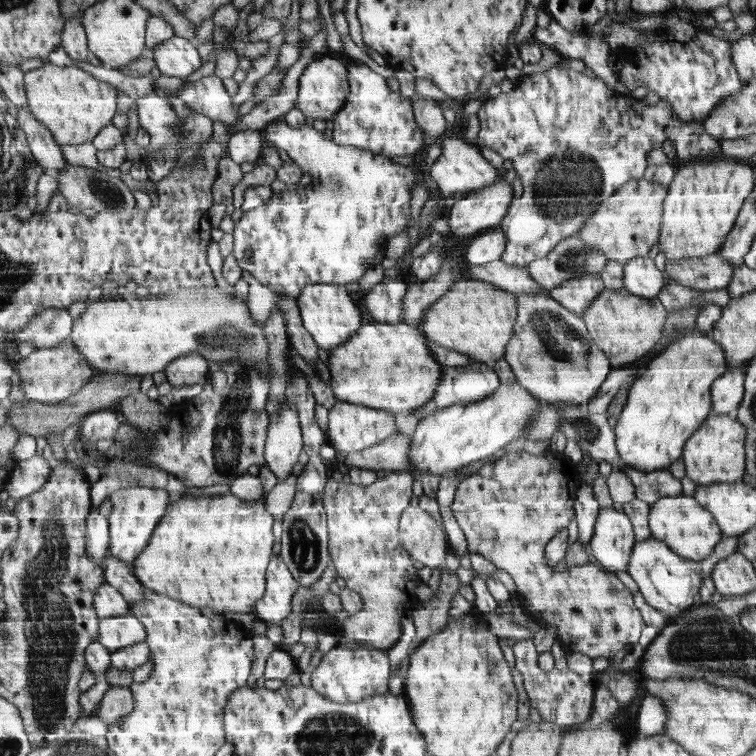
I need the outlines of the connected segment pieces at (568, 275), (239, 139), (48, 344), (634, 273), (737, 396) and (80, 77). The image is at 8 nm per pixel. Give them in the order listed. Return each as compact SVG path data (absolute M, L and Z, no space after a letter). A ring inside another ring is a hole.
M581 235L563 239L545 258L529 264L531 277L549 294L561 284L585 274L601 275L609 257L585 243Z
M256 130L237 131L235 135L230 137L228 143L232 159L237 165L251 162L260 163L263 154L263 148L267 144L264 135Z
M51 308L49 312L43 312L35 316L32 323L23 330L23 338L27 338L29 344L35 344L37 349L53 348L55 342L69 339L73 332L73 318L66 309Z
M648 257L631 259L625 265L625 287L633 294L655 298L663 286L661 272Z
M726 370L712 383L712 410L715 414L726 415L735 410L741 402L744 387L744 371Z
M55 64L43 65L41 68L26 72L24 77L26 94L28 95L28 108L39 122L53 133L55 140L62 146L79 146L91 143L99 132L111 125L113 118L117 116L117 90L115 86L103 80L97 80L91 72L85 72L78 66L55 66Z

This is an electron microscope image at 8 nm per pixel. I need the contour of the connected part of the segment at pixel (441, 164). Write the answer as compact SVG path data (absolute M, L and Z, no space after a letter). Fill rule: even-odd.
M451 136L443 138L441 150L442 154L429 169L429 174L445 197L452 197L455 194L469 195L477 189L493 186L504 177L502 170L497 170L495 166L489 164L489 160L481 154L478 145L469 144L464 138L452 138Z

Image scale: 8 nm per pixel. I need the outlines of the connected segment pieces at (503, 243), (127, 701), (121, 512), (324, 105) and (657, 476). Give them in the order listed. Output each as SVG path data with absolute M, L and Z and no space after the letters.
M500 229L489 230L473 238L466 260L477 266L501 260L507 250L507 236Z
M121 686L111 687L95 713L97 716L109 723L111 728L118 727L126 716L135 711L135 695L131 687L121 688Z
M131 486L125 490L117 490L109 496L113 510L109 515L110 521L110 548L109 554L127 565L134 561L145 551L149 545L153 532L158 528L171 501L177 495L163 488L149 488L149 486Z
M323 54L318 56L305 70L299 84L299 99L297 108L309 118L317 120L333 120L345 107L350 93L349 64L343 64L341 60L332 58L332 55Z
M628 465L621 468L627 473L627 476L633 479L637 498L648 505L664 497L674 497L681 494L679 479L675 480L675 477L668 470L643 472Z

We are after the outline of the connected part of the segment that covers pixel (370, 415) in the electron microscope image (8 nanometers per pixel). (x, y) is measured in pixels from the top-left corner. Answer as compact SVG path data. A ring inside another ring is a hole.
M336 400L329 411L329 432L326 434L327 441L346 455L353 451L371 448L383 440L389 439L389 436L400 433L397 428L397 420L392 412Z

